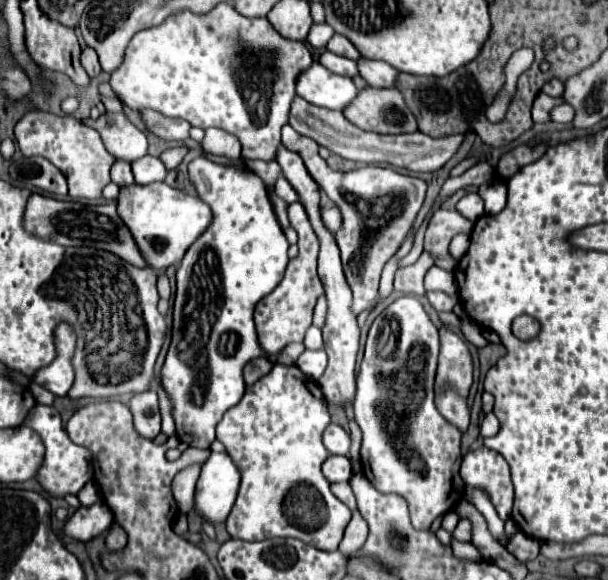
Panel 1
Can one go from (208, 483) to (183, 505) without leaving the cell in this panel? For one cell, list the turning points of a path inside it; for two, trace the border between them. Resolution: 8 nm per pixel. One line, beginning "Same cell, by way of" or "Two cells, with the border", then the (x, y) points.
Two cells, with the border (194, 509), (195, 490), (197, 480), (199, 479), (202, 470), (202, 465)

